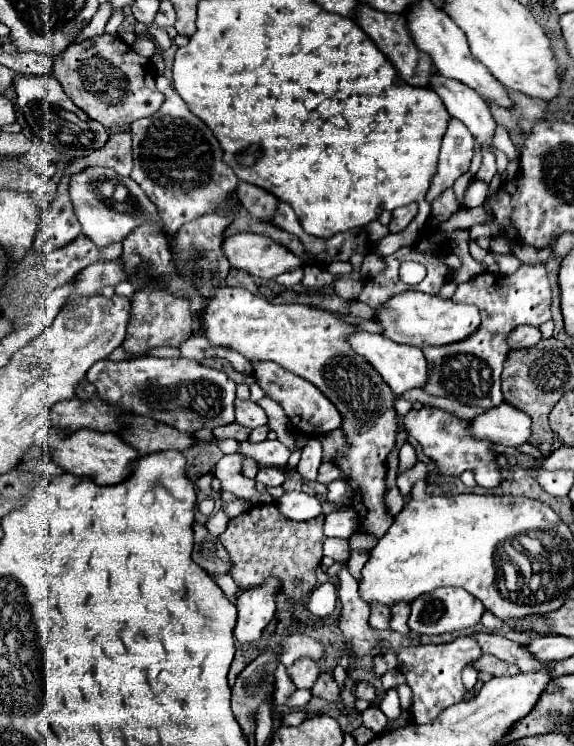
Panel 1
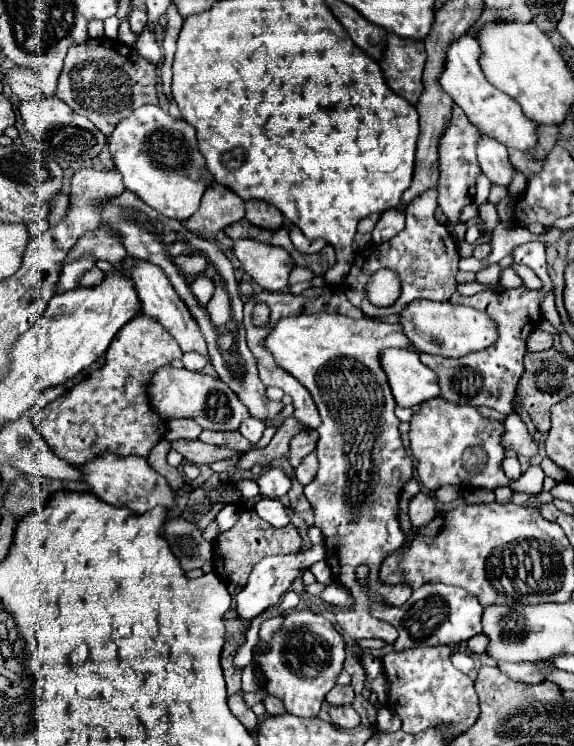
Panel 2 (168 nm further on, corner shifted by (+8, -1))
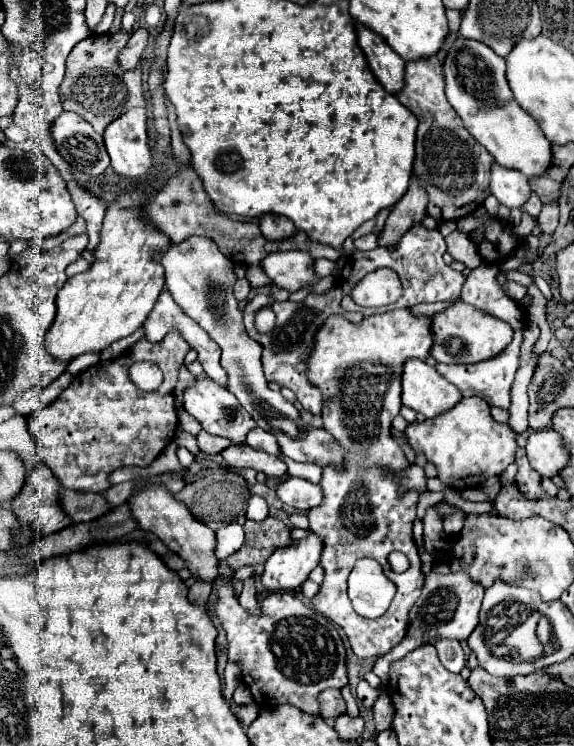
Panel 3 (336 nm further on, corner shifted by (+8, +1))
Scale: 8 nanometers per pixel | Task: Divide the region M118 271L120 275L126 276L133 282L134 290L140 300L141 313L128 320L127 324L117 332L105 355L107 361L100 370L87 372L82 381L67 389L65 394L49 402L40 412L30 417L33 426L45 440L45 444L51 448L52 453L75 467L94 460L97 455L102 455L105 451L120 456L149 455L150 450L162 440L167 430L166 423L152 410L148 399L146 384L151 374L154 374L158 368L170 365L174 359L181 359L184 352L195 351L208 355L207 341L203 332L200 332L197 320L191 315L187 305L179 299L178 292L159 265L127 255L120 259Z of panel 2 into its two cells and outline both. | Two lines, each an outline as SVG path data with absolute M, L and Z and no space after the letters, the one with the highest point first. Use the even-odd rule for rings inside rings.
M129 255L122 257L118 263L120 275L126 276L133 282L134 290L140 300L140 307L144 315L159 321L167 329L176 343L179 344L184 352L195 351L200 354L208 355L207 341L204 339L203 332L200 332L197 320L193 318L189 308L179 299L178 292L171 284L169 277L159 265L152 264L148 260L141 260Z
M140 314L128 320L121 327L115 338L111 341L110 349L106 353L106 363L100 370L87 372L84 379L67 389L65 394L53 402L49 402L40 412L30 417L33 426L45 444L51 448L52 453L59 456L68 464L78 467L83 463L94 460L97 455L110 451L120 456L137 455L146 457L150 450L165 436L166 423L152 410L146 384L158 368L170 365L174 359L181 359L184 351L176 343L175 338L165 329L158 320Z

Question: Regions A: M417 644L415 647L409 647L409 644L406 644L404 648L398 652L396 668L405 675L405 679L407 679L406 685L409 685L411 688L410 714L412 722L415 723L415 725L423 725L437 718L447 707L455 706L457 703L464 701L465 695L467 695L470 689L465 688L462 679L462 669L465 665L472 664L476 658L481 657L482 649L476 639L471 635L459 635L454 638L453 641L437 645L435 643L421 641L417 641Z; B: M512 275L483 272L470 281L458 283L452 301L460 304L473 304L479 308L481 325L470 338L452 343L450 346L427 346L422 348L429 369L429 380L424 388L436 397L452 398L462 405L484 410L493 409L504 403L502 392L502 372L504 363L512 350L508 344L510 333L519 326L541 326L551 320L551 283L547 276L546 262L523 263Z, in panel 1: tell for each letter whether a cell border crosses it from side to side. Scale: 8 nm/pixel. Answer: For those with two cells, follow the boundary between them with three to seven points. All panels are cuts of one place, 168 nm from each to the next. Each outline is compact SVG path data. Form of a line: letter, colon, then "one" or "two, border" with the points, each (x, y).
A: one
B: one

